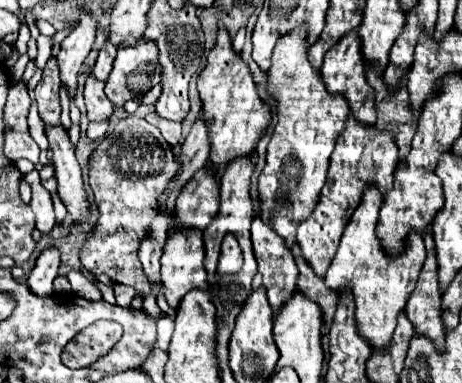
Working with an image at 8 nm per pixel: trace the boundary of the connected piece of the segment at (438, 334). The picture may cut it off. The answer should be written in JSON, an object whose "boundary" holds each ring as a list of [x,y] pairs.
{"boundary":[[[431,230],[425,232],[425,246],[427,260],[417,280],[417,286],[407,300],[405,316],[409,316],[415,334],[425,332],[425,336],[429,336],[429,340],[435,340],[437,348],[441,348],[441,344],[445,344],[445,330],[441,322],[441,294],[437,282],[437,262],[433,254]]]}

